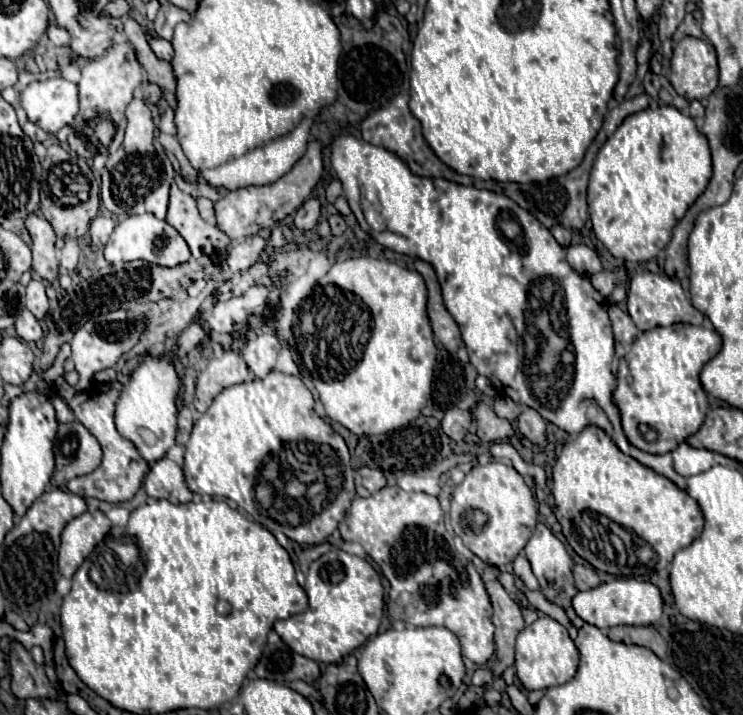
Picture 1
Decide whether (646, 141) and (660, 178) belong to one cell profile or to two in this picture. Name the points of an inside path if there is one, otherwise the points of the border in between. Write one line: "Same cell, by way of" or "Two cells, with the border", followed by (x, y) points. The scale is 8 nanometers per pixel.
Same cell, by way of (651, 160)

